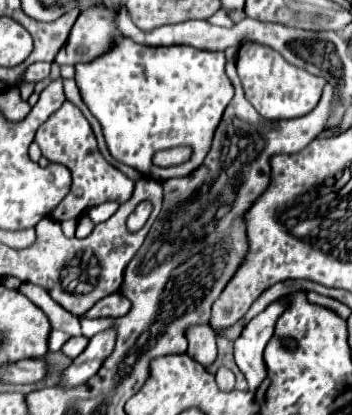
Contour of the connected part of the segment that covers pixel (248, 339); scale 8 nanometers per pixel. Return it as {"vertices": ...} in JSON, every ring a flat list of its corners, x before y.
{"vertices":[[275,301,263,313,259,313,241,333,241,337,234,341,233,355,237,367,243,371,249,383,249,391,253,393,265,375,263,365,263,347,273,337,275,319,281,315,285,303]]}

